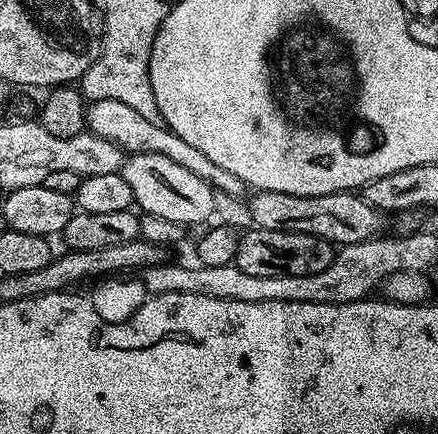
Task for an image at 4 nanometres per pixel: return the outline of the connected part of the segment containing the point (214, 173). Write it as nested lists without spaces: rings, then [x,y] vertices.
[[[97,100],[87,107],[86,129],[92,134],[101,136],[105,140],[115,142],[119,149],[132,154],[156,154],[157,156],[169,156],[173,164],[181,164],[181,168],[189,168],[193,176],[201,176],[216,191],[229,193],[235,198],[242,199],[248,193],[249,187],[243,183],[241,176],[233,176],[226,168],[221,168],[221,164],[213,164],[205,152],[200,152],[193,148],[193,144],[181,140],[177,132],[173,132],[168,126],[162,124],[149,124],[145,116],[133,112],[129,104],[121,104],[121,100]]]

